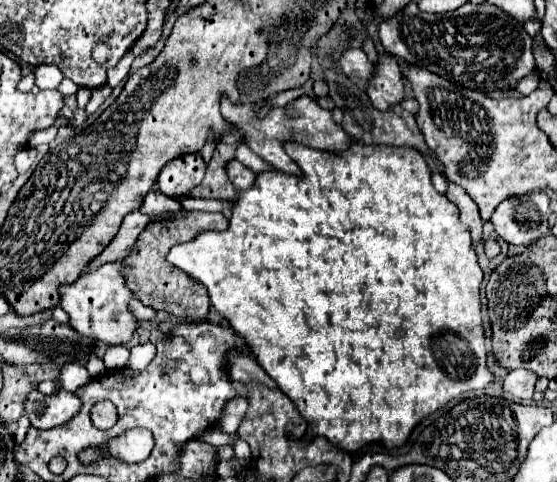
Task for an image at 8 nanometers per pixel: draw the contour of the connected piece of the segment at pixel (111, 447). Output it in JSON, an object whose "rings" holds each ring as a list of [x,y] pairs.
{"rings":[[[127,430],[127,432],[123,432],[123,434],[115,436],[115,438],[111,438],[107,442],[107,456],[127,463],[144,461],[154,446],[153,435],[149,431],[149,436],[145,436],[145,440],[149,443],[134,443],[141,440],[133,438],[135,438],[135,435],[131,435],[131,430]]]}

